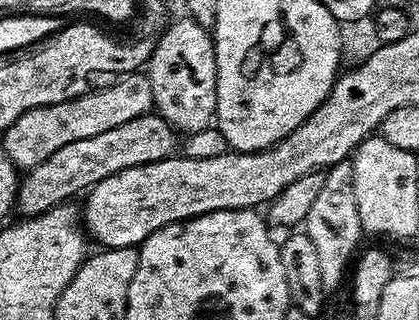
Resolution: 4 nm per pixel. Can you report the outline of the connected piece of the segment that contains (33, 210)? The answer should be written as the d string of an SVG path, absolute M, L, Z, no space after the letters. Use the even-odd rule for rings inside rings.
M140 115L135 117L135 121L126 121L115 129L107 129L107 133L71 141L71 145L55 149L55 153L51 153L47 161L28 168L17 185L16 206L22 211L22 216L41 215L53 207L76 200L77 194L80 196L88 192L90 187L103 181L103 177L117 175L123 169L163 161L170 158L178 147L178 132L173 130L173 126L162 115Z

